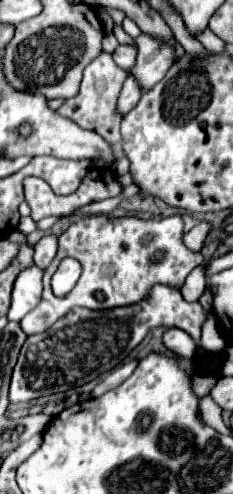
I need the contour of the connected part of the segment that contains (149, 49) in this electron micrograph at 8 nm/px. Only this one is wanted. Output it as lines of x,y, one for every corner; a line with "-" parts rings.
144,33
136,39
136,45
138,45
138,59
130,73
136,77
136,81
142,85
142,89
148,91
172,67
174,57
176,57
174,55
176,47
172,43
164,43
162,39
156,39
156,37
144,35

